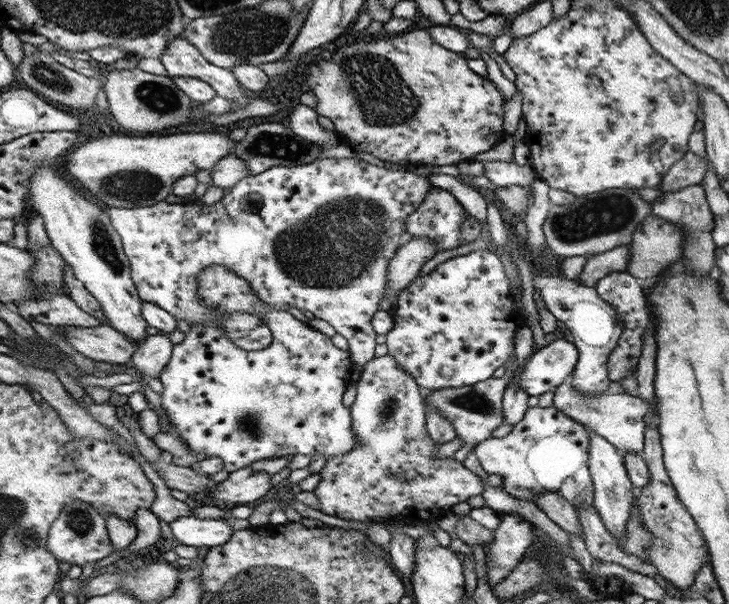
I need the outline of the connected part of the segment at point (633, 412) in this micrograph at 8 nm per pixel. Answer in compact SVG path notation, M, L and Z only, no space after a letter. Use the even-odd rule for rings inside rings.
M569 381L561 383L554 390L554 406L563 413L567 413L575 421L579 421L586 428L597 432L607 441L610 441L618 450L626 452L642 452L646 446L646 416L649 412L656 415L657 402L652 399L649 403L638 397L628 394L609 394L596 395L590 397L588 393L580 393L576 386L572 386Z

